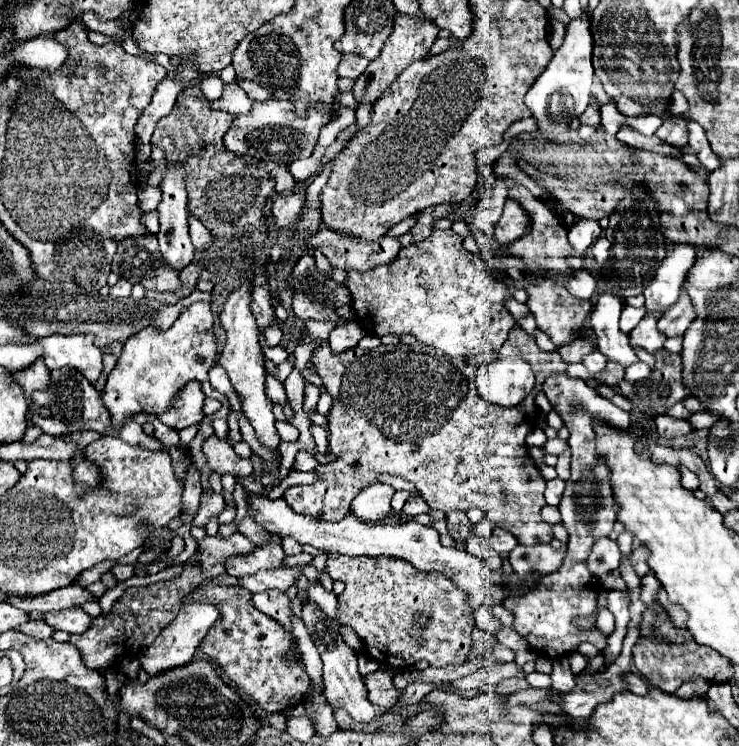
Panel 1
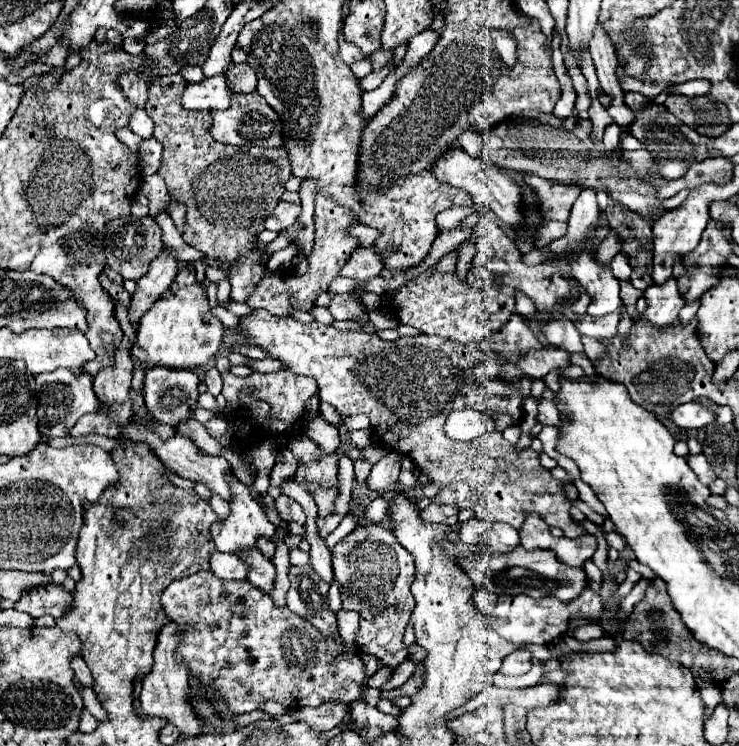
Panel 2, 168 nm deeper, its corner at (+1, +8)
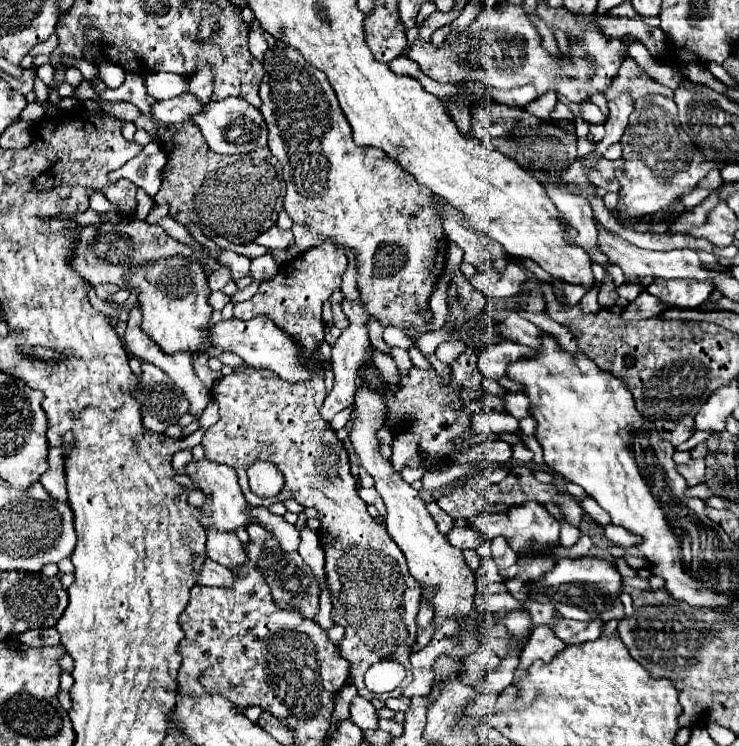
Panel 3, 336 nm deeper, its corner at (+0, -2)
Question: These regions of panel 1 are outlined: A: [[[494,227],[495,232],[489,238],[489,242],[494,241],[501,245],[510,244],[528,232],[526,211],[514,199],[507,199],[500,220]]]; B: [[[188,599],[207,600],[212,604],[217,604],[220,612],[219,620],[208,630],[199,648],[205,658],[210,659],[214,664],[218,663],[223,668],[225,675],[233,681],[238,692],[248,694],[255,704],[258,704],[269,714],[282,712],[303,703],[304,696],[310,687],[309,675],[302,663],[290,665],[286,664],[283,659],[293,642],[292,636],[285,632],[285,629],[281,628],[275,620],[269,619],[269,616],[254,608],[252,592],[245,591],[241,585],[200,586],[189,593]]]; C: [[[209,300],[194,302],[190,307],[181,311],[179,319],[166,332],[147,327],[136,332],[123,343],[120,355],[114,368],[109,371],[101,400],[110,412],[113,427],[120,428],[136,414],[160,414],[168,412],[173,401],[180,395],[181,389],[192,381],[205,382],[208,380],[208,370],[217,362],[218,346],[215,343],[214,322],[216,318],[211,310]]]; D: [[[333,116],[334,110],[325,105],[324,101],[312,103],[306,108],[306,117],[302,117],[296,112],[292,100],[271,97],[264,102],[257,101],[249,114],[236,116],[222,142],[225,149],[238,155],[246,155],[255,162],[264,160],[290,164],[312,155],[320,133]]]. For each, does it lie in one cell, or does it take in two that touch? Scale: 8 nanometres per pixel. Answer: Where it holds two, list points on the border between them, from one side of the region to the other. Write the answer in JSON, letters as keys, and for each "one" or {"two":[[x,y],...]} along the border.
{"A":"one","B":"one","C":"one","D":"one"}

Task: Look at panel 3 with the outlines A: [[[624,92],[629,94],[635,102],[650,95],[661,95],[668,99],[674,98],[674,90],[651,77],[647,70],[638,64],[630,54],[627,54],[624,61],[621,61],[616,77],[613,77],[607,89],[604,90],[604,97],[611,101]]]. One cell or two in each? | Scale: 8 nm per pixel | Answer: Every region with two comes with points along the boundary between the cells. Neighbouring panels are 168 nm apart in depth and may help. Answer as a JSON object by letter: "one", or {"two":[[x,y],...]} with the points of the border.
{"A":"one"}

